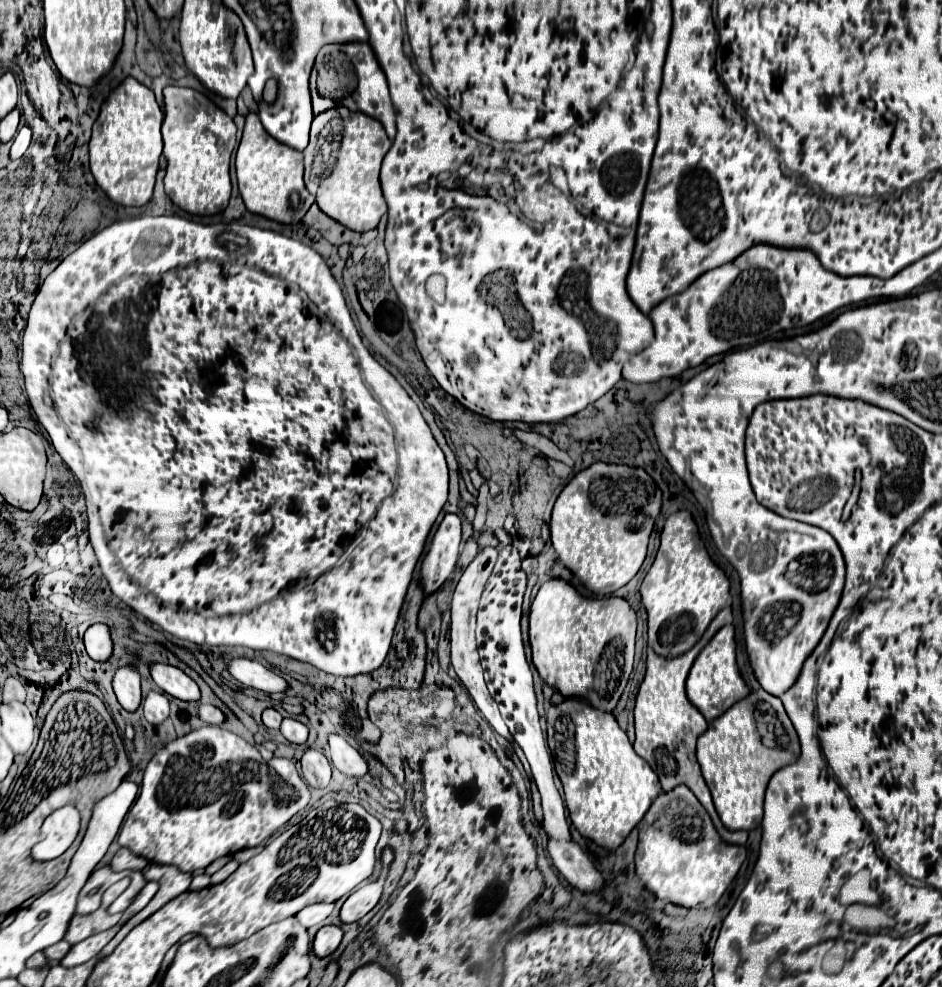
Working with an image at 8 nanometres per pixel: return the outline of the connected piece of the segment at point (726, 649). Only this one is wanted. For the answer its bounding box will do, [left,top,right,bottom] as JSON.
[686,625,750,721]

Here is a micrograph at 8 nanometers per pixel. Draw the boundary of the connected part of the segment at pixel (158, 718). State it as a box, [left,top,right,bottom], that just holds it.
[142,691,170,725]

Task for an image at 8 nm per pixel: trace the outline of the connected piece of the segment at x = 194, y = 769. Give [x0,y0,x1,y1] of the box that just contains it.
[118,725,310,871]

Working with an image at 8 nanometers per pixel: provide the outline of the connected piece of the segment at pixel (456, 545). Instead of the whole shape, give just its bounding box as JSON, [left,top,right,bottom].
[422,515,462,595]

